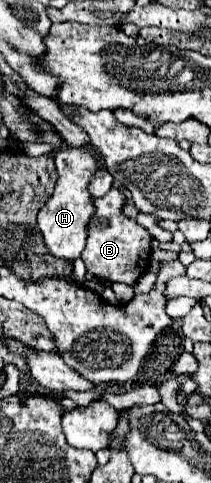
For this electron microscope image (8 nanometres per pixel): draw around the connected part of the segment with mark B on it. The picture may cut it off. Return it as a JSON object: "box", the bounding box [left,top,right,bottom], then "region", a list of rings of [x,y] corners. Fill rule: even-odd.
{"box":[81,188,151,284],"region":[[[111,188],[103,198],[95,198],[93,206],[95,206],[95,214],[89,220],[87,246],[81,254],[87,272],[91,272],[95,278],[109,282],[135,284],[143,270],[143,256],[149,256],[151,252],[151,236],[135,220],[123,214],[125,196],[121,190]]]}

